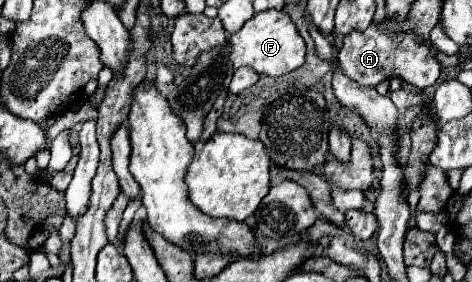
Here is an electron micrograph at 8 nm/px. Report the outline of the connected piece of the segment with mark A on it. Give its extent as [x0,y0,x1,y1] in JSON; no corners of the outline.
[338,23,440,89]

